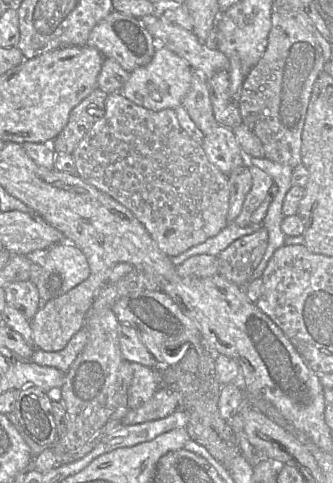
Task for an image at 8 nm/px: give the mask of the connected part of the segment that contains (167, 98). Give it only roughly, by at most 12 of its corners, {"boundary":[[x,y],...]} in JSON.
{"boundary":[[157,46],[120,92],[152,111],[182,105],[194,70]]}

